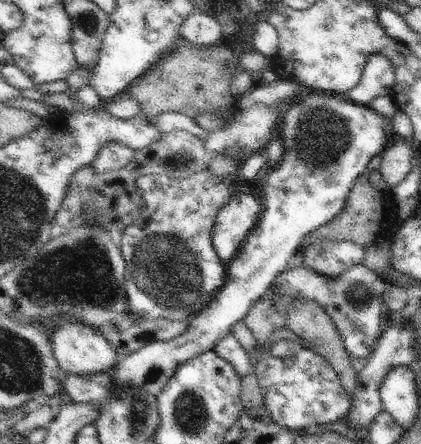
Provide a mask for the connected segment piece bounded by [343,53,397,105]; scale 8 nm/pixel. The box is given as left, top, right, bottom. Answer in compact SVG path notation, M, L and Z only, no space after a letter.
M375 53L367 61L360 83L343 97L357 104L370 105L380 96L393 94L396 79L392 62L383 53Z

